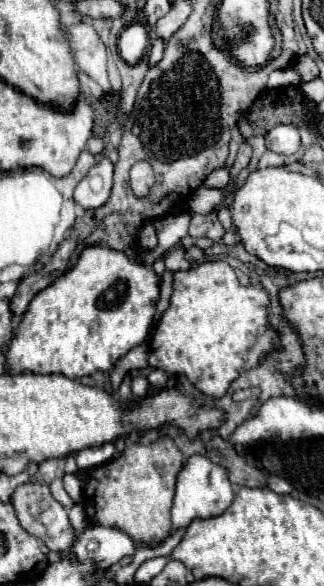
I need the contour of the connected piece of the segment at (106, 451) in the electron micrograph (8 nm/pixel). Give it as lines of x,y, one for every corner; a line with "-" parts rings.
104,444
100,448
90,448
90,450
82,450
78,456
76,456
76,462
78,462
78,468
82,472
88,472
92,468
98,468
106,462
112,460
114,456
114,444

